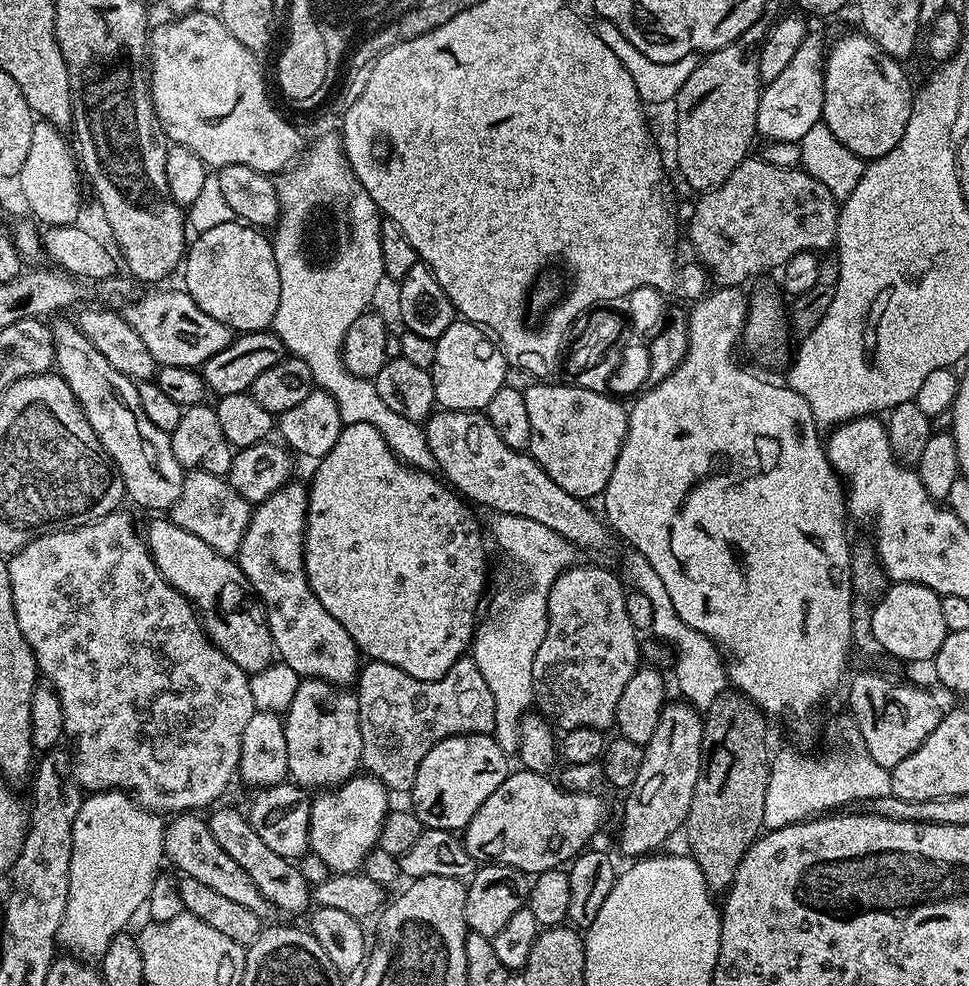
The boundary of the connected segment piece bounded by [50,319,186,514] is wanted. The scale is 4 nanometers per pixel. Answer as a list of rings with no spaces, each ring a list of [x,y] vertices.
[[[69,320],[51,321],[53,334],[55,371],[70,386],[86,422],[98,434],[98,442],[115,464],[124,483],[127,499],[140,508],[153,508],[153,513],[171,510],[178,496],[182,494],[182,482],[186,470],[174,458],[172,437],[158,430],[142,410],[140,390],[137,381],[126,374],[118,374],[106,357],[82,334],[75,322]]]

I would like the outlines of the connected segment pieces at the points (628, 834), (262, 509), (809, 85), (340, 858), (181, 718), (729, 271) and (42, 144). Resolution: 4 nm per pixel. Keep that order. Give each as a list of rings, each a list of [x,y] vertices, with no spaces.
[[[665,703],[654,738],[643,745],[644,757],[628,796],[624,817],[620,820],[620,852],[628,858],[644,858],[655,853],[676,831],[688,822],[694,786],[698,786],[704,716],[687,703]]]
[[[296,483],[283,484],[273,496],[253,507],[248,529],[242,538],[242,546],[234,559],[268,612],[272,643],[283,664],[296,671],[301,678],[348,686],[351,685],[351,680],[353,683],[357,679],[362,667],[362,653],[354,638],[346,634],[342,622],[338,622],[338,618],[330,618],[330,610],[326,610],[326,606],[318,602],[314,590],[310,590],[310,582],[304,569],[304,527],[308,517],[308,489],[303,483]]]
[[[810,34],[798,46],[792,59],[774,78],[774,82],[763,85],[758,102],[756,131],[765,141],[799,142],[815,124],[821,123],[824,114],[824,57],[826,44]]]
[[[357,774],[344,784],[335,785],[319,793],[320,797],[312,800],[310,810],[310,842],[309,849],[322,862],[326,862],[329,873],[341,874],[343,872],[359,873],[364,867],[364,859],[368,853],[380,843],[380,831],[384,825],[384,819],[388,817],[390,805],[390,793],[382,782],[378,782],[374,777],[367,774]]]
[[[117,510],[106,514],[100,520],[96,520],[92,524],[84,524],[80,528],[69,528],[63,532],[45,532],[43,534],[33,535],[32,540],[17,552],[11,553],[7,557],[8,573],[10,574],[10,590],[14,594],[14,614],[18,614],[18,626],[22,629],[22,638],[26,638],[26,642],[30,642],[30,650],[34,650],[34,658],[36,666],[41,677],[44,676],[47,683],[58,694],[58,698],[62,702],[62,714],[64,715],[64,734],[70,741],[71,747],[74,749],[74,779],[85,793],[91,794],[94,792],[111,792],[119,790],[128,793],[137,804],[148,808],[150,811],[157,814],[188,814],[193,810],[204,810],[209,806],[215,805],[216,800],[228,788],[228,783],[231,782],[232,776],[237,775],[240,766],[240,751],[242,750],[242,734],[246,730],[246,726],[250,723],[250,718],[256,713],[257,709],[254,702],[254,697],[251,693],[251,682],[249,673],[243,672],[238,666],[234,666],[234,662],[230,662],[230,658],[226,658],[226,654],[222,654],[222,650],[218,650],[218,646],[212,644],[212,640],[204,632],[204,626],[200,622],[200,617],[191,602],[183,596],[178,590],[174,590],[166,582],[166,578],[162,578],[162,574],[158,570],[158,566],[154,562],[154,558],[148,549],[147,539],[143,535],[136,533],[136,524],[130,517],[124,513],[124,510]]]
[[[747,158],[717,188],[705,191],[699,198],[701,200],[694,204],[686,239],[696,251],[695,259],[707,269],[717,285],[725,288],[747,285],[751,276],[768,272],[771,268],[783,269],[784,263],[794,258],[794,254],[827,253],[836,243],[836,223],[840,217],[838,202],[818,178],[800,166],[787,168],[774,166],[762,158]]]
[[[37,119],[30,134],[30,151],[26,154],[26,162],[22,162],[19,175],[31,215],[37,216],[48,228],[74,224],[82,205],[82,176],[78,171],[78,160],[70,147],[69,137],[67,140],[64,135],[61,129],[53,126],[48,120]]]

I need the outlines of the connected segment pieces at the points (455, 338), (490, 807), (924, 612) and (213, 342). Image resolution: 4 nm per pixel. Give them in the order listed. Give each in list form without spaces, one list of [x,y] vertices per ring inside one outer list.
[[[458,318],[436,340],[432,381],[437,405],[459,412],[479,412],[487,409],[490,398],[504,385],[506,357],[497,341],[478,324]]]
[[[509,771],[502,786],[498,786],[498,790],[494,790],[494,794],[490,794],[482,806],[478,806],[478,814],[474,814],[474,818],[470,818],[470,822],[462,829],[464,848],[470,858],[481,865],[509,864],[525,874],[564,868],[592,844],[590,842],[595,838],[596,831],[603,826],[604,815],[608,812],[603,795],[594,792],[574,794],[560,787],[555,779],[550,780],[547,775],[519,771]]]
[[[892,582],[883,589],[880,601],[872,608],[872,636],[888,656],[896,660],[935,661],[942,642],[949,634],[942,614],[941,596],[914,582]]]
[[[148,292],[137,295],[123,309],[122,315],[134,331],[142,338],[142,343],[154,354],[157,365],[160,366],[186,366],[199,369],[214,354],[226,350],[226,346],[232,343],[234,333],[226,327],[218,318],[210,318],[206,310],[194,302],[187,292]]]

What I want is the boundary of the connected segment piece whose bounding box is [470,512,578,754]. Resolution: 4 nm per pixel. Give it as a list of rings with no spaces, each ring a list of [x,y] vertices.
[[[495,513],[492,519],[490,540],[500,547],[500,552],[512,563],[514,571],[520,575],[521,584],[500,584],[491,592],[486,600],[488,617],[479,621],[470,645],[470,659],[482,670],[482,678],[486,678],[486,686],[490,686],[490,694],[494,694],[494,735],[498,746],[509,754],[519,750],[520,724],[529,715],[534,704],[532,687],[534,686],[534,654],[538,654],[538,646],[542,646],[542,638],[546,638],[548,625],[548,592],[552,584],[567,568],[573,567],[578,560],[578,549],[562,534],[554,534],[550,526],[542,526],[542,522],[534,522],[534,518],[518,518],[518,514]]]

